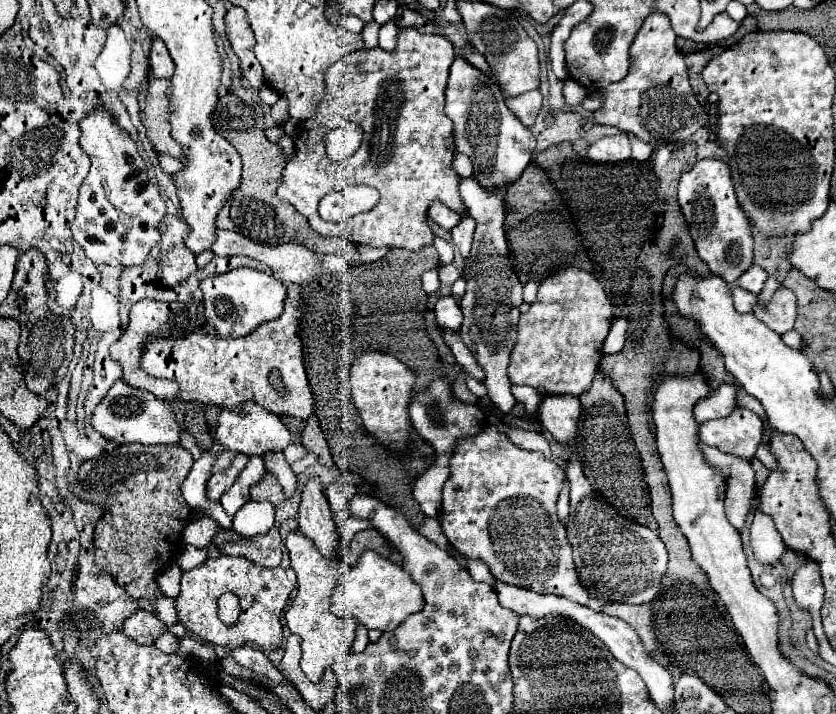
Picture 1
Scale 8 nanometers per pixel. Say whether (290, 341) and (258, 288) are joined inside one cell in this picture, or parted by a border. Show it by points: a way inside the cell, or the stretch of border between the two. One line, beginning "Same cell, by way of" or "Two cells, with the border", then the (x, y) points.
Two cells, with the border (217, 334), (222, 338), (241, 338), (257, 330), (257, 327), (262, 326), (262, 324), (279, 318), (284, 311), (287, 286)

